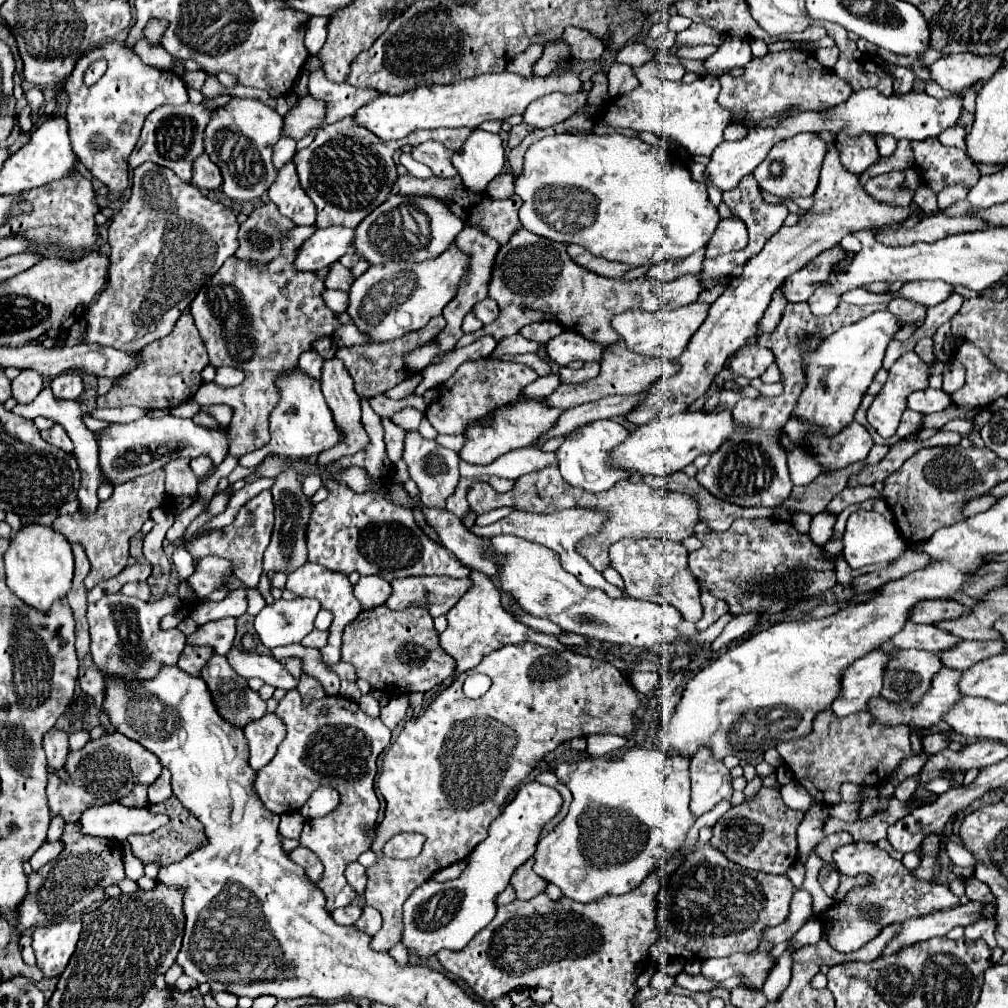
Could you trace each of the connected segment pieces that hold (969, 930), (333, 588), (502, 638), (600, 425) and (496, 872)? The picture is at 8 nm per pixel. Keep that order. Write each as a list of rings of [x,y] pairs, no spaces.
[[[985,918],[985,920],[979,920],[979,922],[971,924],[971,926],[967,926],[965,928],[965,938],[969,938],[969,940],[983,938],[991,948],[995,948],[997,946],[997,942],[995,942],[995,928],[997,928],[995,918],[989,918],[989,920]]]
[[[307,562],[305,566],[297,568],[293,574],[289,574],[287,578],[287,590],[295,592],[297,596],[307,596],[307,598],[315,598],[321,602],[321,608],[323,610],[329,610],[333,612],[333,624],[331,624],[331,636],[329,636],[329,642],[325,648],[321,648],[323,652],[323,662],[327,664],[335,664],[339,662],[339,656],[341,656],[341,634],[343,634],[343,628],[353,622],[357,618],[357,614],[361,612],[361,604],[357,602],[355,594],[353,594],[353,584],[349,582],[349,576],[347,574],[337,574],[335,570],[325,570],[325,566],[317,566],[317,564],[311,564]]]
[[[469,570],[469,580],[473,580],[473,586],[459,598],[457,606],[453,606],[453,610],[447,612],[447,622],[449,624],[447,624],[447,630],[439,636],[441,646],[445,648],[445,652],[451,654],[457,660],[457,672],[459,674],[477,666],[487,654],[495,652],[497,648],[501,648],[505,644],[537,642],[541,646],[551,646],[555,650],[565,650],[567,648],[555,636],[547,636],[539,630],[529,628],[527,624],[519,622],[517,618],[513,618],[513,614],[509,614],[501,606],[499,590],[495,588],[495,584],[491,582],[491,578],[487,574]]]
[[[595,420],[587,426],[573,430],[573,434],[569,434],[557,450],[563,480],[589,492],[603,492],[609,490],[609,486],[615,486],[619,480],[631,478],[631,474],[625,474],[625,470],[613,470],[613,466],[609,466],[609,454],[613,446],[619,446],[627,436],[629,432],[617,420]]]
[[[539,782],[523,784],[519,788],[519,792],[515,794],[515,798],[503,808],[501,816],[491,824],[489,838],[485,838],[481,844],[477,844],[477,848],[471,852],[469,864],[465,866],[463,874],[459,878],[447,880],[447,882],[427,880],[403,904],[405,930],[403,930],[401,942],[407,946],[407,950],[413,950],[417,956],[423,956],[423,958],[437,954],[437,950],[441,950],[441,948],[461,950],[461,946],[465,946],[481,928],[485,928],[493,920],[495,910],[497,910],[495,896],[507,888],[511,874],[535,854],[535,846],[537,846],[537,840],[539,840],[541,828],[559,812],[561,802],[563,802],[561,794],[551,786],[545,786],[545,784],[539,784]]]

